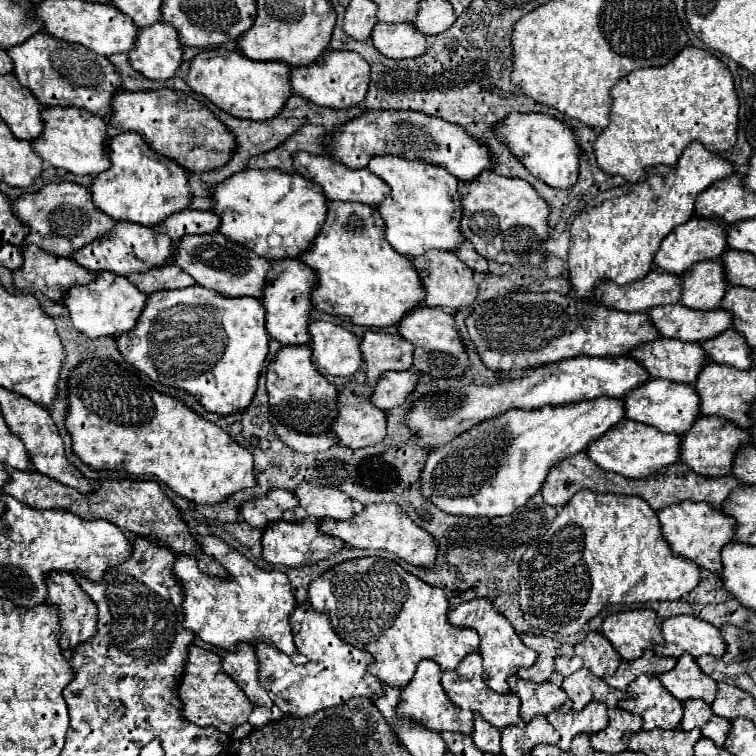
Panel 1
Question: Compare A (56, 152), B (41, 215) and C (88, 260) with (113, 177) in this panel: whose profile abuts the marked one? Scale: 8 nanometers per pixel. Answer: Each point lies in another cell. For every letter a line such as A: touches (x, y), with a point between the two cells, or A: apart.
A: touches (108, 159)
B: touches (99, 208)
C: touches (152, 224)

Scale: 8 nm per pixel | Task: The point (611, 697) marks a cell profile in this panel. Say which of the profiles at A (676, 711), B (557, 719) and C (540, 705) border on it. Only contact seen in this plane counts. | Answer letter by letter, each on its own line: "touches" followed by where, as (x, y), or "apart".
A: touches (623, 698)
B: touches (589, 704)
C: touches (567, 696)

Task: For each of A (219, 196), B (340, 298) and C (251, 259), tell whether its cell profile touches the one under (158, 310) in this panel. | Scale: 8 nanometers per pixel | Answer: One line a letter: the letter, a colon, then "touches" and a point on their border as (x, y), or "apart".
A: apart
B: apart
C: touches (224, 295)

